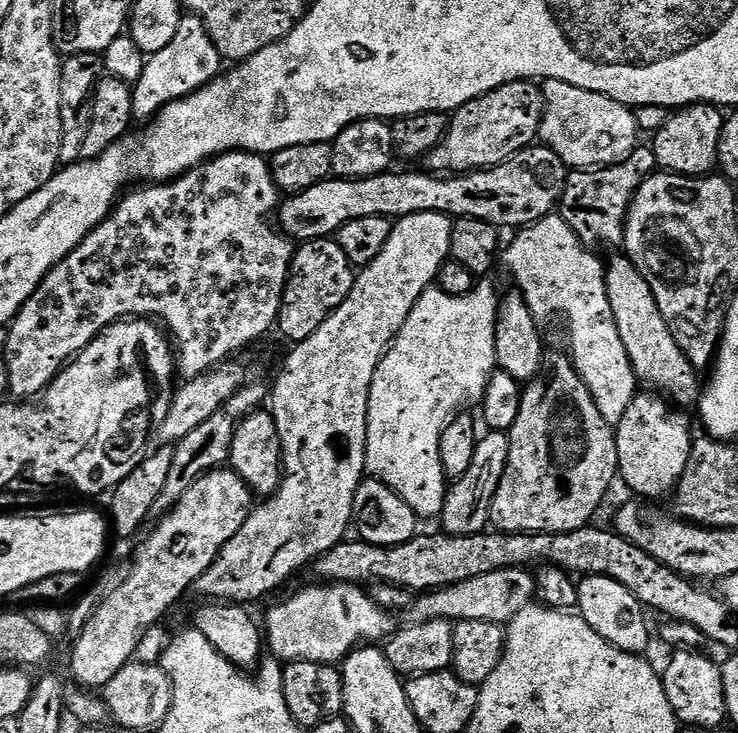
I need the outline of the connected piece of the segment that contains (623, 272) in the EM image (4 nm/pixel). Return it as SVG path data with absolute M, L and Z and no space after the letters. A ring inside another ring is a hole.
M619 254L612 261L607 261L604 270L606 282L606 298L610 298L610 310L614 314L614 322L618 326L618 335L622 337L622 346L626 346L626 354L632 363L637 381L647 386L653 393L667 398L677 409L695 409L702 395L702 380L699 380L697 369L682 354L678 342L674 342L674 334L670 334L670 326L658 310L658 298L654 298L654 290L650 290L650 282L634 266L627 255Z

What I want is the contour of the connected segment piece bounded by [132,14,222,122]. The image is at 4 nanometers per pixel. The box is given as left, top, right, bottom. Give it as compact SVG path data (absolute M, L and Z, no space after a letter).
M181 15L178 31L163 50L151 53L144 61L142 78L132 89L132 114L137 121L151 121L156 113L175 100L194 94L211 80L215 80L222 71L222 57L214 46L206 26L200 16Z

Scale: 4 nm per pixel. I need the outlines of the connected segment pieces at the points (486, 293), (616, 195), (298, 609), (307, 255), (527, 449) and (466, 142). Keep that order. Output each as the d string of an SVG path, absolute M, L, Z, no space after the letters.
M477 283L470 294L451 296L439 286L426 289L414 302L406 326L392 339L387 354L374 374L368 399L368 445L364 451L364 467L369 477L381 480L404 499L421 521L437 519L444 511L444 499L450 487L440 467L438 446L442 430L467 404L479 405L487 390L488 380L498 368L496 363L496 315L500 296L492 284Z
M637 146L622 162L617 164L607 164L605 168L585 168L583 170L569 171L566 182L564 183L564 194L560 198L558 205L558 214L574 230L574 234L589 249L600 250L605 244L606 247L612 248L623 245L624 242L624 223L628 217L628 211L632 205L634 194L642 182L653 172L657 171L658 165L656 156L652 153L651 147Z
M316 582L313 588L304 588L301 592L294 593L289 600L274 605L269 610L268 617L262 620L262 632L266 637L267 651L281 662L305 660L336 666L345 660L361 642L387 641L394 632L392 620L393 617L382 611L363 587L354 584Z
M335 239L303 241L292 254L286 290L282 294L278 332L291 342L310 338L310 334L346 302L346 294L350 294L355 281L354 266L346 254L342 254L342 246L338 246Z
M549 351L544 357L540 372L534 379L527 381L523 385L520 393L520 405L518 406L518 416L514 420L511 429L506 432L508 438L508 461L506 470L498 482L498 490L492 499L492 514L490 524L498 532L573 532L579 528L587 528L593 523L592 515L600 508L600 503L604 500L604 495L612 488L612 483L618 480L619 460L618 446L616 445L616 434L613 425L602 418L602 410L594 402L590 390L586 386L584 379L578 374L576 367L572 365L571 355L563 351Z
M515 80L498 86L493 92L466 102L451 113L448 132L438 146L426 157L427 171L437 174L463 174L478 172L481 168L493 168L495 164L506 162L521 148L530 148L537 143L540 123L544 117L544 93L539 83L531 80Z

